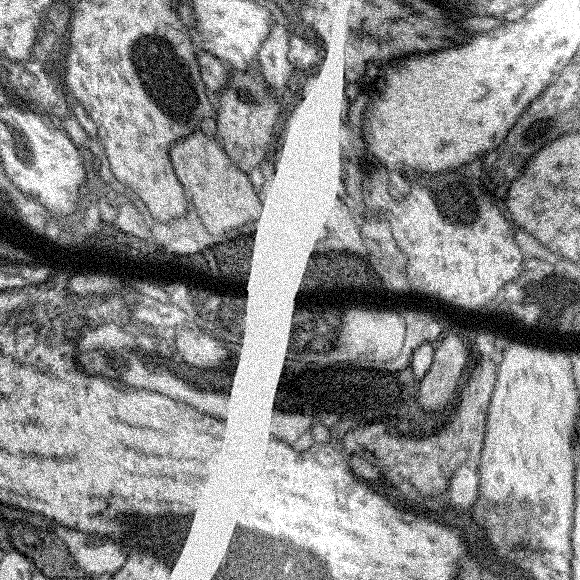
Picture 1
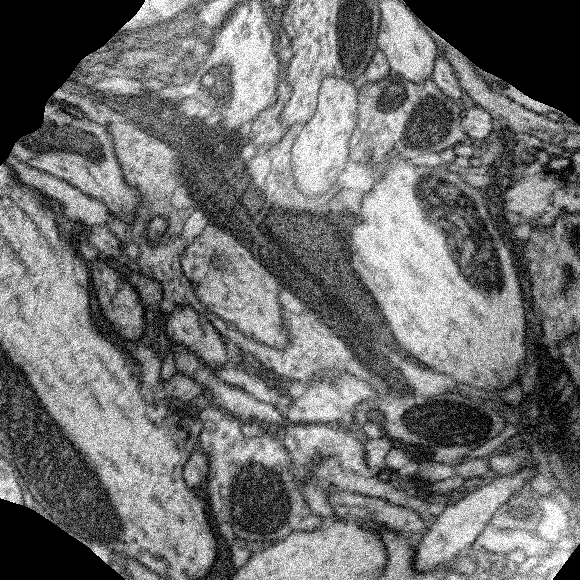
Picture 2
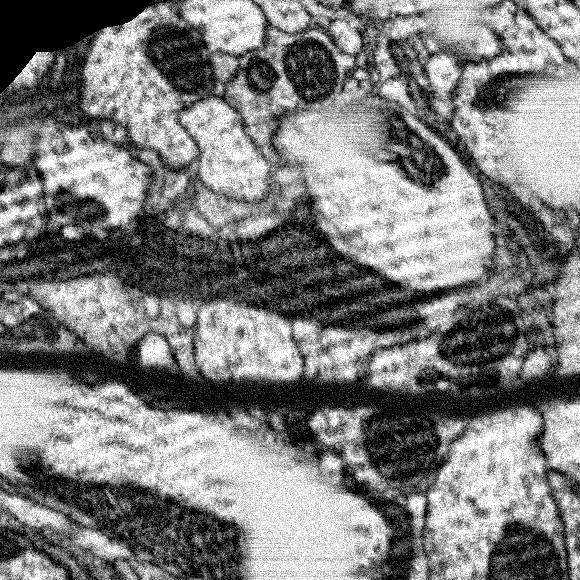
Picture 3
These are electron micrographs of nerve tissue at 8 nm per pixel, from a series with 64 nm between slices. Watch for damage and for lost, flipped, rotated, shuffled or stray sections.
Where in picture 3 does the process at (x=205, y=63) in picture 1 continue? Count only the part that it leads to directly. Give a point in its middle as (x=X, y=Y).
(x=224, y=67)

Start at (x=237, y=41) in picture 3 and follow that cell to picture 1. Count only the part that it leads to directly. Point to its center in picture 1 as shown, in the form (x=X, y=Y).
(x=228, y=26)

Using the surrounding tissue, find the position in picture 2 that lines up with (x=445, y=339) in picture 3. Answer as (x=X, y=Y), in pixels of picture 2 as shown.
(x=410, y=403)

